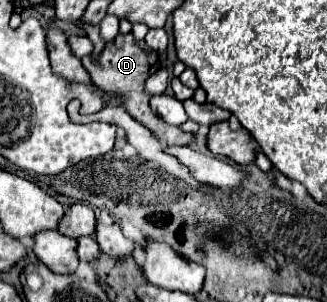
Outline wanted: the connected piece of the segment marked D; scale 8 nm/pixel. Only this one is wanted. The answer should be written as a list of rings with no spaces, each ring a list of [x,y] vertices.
[[[117,33],[115,39],[107,41],[105,49],[97,55],[97,63],[93,63],[93,57],[91,57],[91,55],[83,57],[81,61],[83,61],[83,67],[87,69],[91,81],[93,81],[99,89],[103,89],[103,91],[107,91],[107,93],[119,95],[119,97],[125,101],[127,113],[129,113],[131,117],[135,117],[139,123],[143,123],[147,129],[151,129],[157,139],[165,141],[167,145],[189,145],[189,143],[191,143],[193,135],[183,133],[179,127],[171,127],[171,125],[163,123],[163,121],[151,111],[151,105],[149,105],[151,95],[145,91],[145,81],[147,81],[149,75],[153,75],[153,73],[161,67],[161,65],[159,65],[159,55],[157,55],[151,47],[147,47],[143,41],[141,41],[141,43],[135,41],[133,33],[127,33],[127,35]]]

